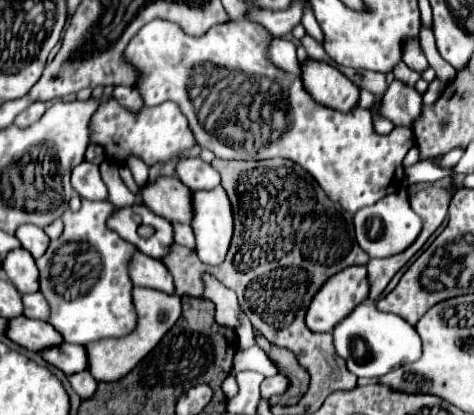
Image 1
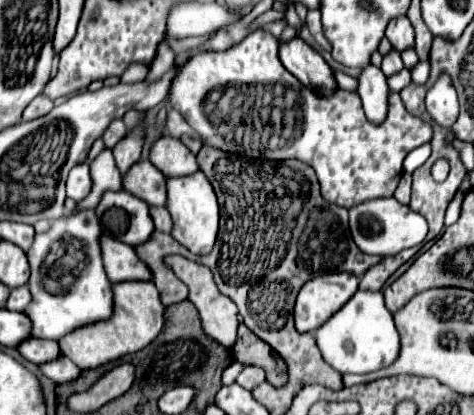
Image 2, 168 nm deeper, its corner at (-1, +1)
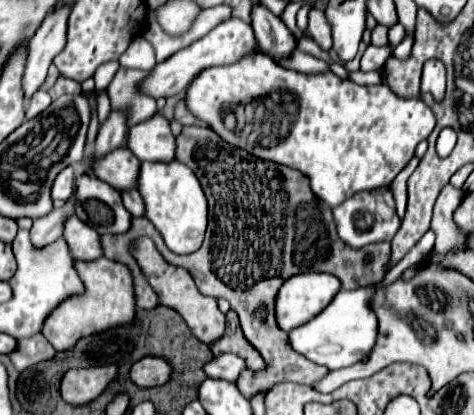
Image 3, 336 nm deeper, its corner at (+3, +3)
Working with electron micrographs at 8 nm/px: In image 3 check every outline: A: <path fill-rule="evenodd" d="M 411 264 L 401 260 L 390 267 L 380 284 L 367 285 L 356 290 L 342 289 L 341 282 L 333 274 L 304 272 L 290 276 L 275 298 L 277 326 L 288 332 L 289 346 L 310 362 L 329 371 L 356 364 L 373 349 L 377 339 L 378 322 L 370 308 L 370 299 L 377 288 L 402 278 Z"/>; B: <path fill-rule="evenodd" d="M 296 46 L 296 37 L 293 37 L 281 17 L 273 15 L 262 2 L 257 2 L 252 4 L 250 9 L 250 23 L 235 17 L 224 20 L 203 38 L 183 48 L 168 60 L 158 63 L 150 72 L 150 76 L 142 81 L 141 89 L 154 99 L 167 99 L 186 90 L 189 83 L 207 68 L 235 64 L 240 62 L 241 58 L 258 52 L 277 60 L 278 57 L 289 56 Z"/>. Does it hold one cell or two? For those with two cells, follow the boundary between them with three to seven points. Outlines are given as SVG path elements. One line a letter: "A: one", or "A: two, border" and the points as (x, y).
A: two, border (341, 289), (321, 311), (304, 323), (297, 325), (288, 333)
B: two, border (250, 23), (258, 47), (262, 51)

